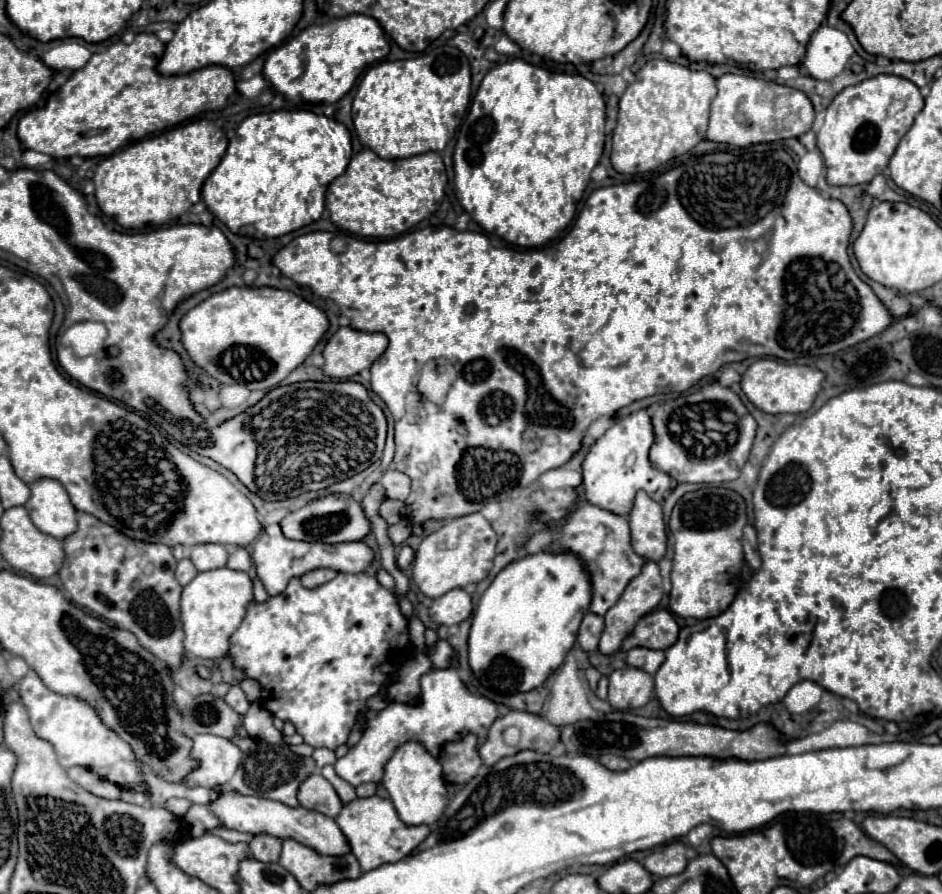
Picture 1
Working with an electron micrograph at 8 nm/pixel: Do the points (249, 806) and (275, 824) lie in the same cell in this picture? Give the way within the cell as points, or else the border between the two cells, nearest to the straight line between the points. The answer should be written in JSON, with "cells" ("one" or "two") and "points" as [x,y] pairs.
{"cells":"one","points":[[262,815]]}

